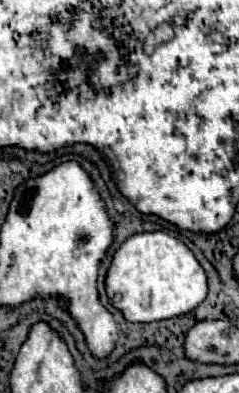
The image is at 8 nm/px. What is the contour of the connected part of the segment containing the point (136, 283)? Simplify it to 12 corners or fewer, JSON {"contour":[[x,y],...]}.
{"contour":[[166,232],[130,236],[106,274],[130,322],[208,296],[194,252]]}

